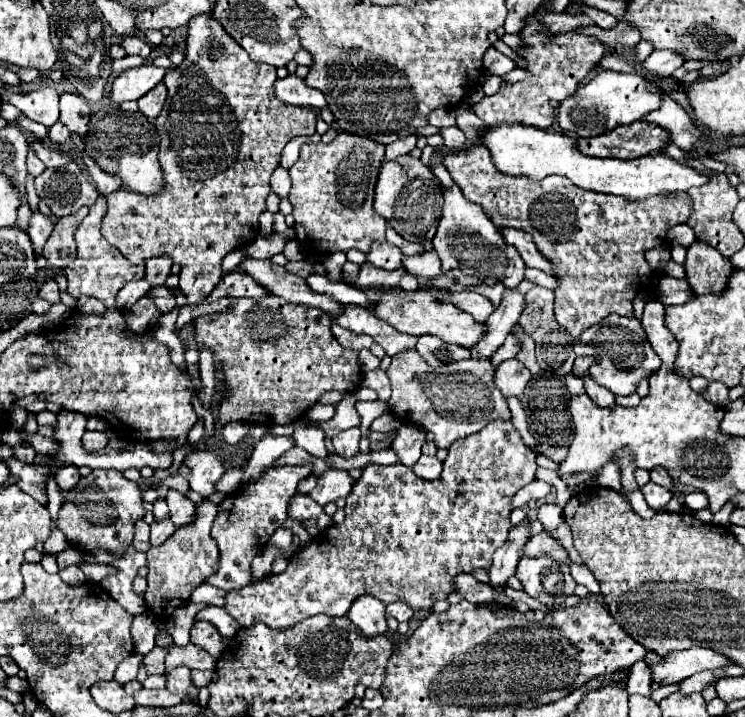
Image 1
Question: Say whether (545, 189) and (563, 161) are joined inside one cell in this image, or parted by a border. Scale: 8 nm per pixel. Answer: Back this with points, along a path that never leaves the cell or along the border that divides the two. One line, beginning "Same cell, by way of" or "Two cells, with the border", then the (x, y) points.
Two cells, with the border (496, 166), (502, 174), (509, 177), (526, 177), (529, 178), (529, 181), (539, 182), (548, 176), (558, 175), (568, 178), (578, 188), (607, 194)

